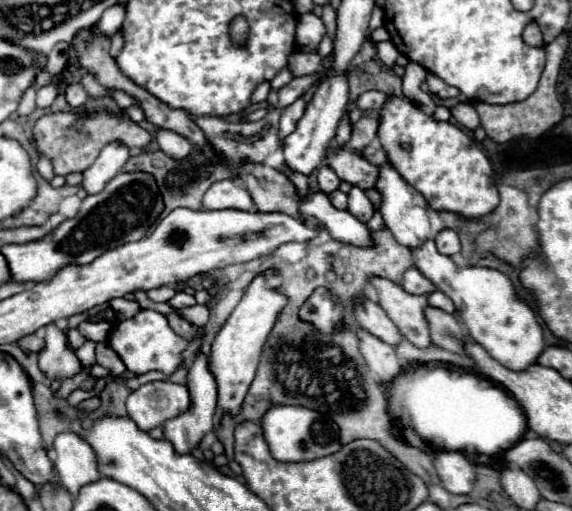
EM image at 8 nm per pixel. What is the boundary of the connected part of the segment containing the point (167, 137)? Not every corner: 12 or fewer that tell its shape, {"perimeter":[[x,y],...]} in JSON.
{"perimeter":[[159,130],[157,142],[173,160],[185,160],[193,144],[171,130]]}

